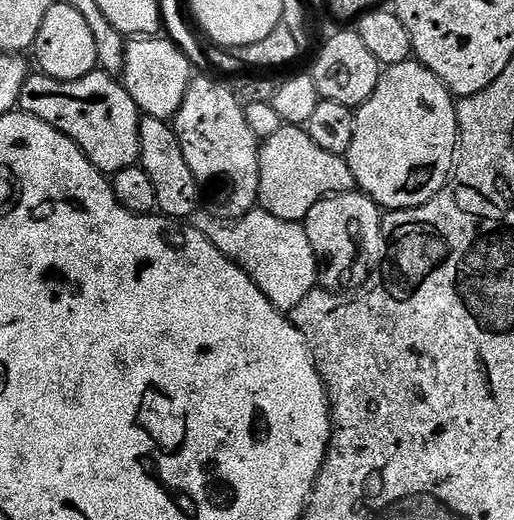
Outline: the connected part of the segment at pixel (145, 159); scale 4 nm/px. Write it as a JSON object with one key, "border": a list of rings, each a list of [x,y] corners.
{"border":[[[144,115],[140,121],[140,162],[150,177],[156,194],[159,214],[177,221],[191,220],[202,203],[200,186],[196,183],[186,157],[182,157],[182,145],[176,136],[175,126],[167,119]]]}

